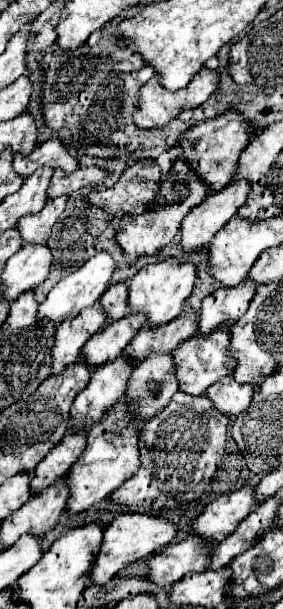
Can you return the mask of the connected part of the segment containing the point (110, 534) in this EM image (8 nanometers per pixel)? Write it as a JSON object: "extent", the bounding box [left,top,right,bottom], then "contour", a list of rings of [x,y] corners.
{"extent":[90,512,178,584],"contour":[[[122,512],[118,514],[104,530],[104,540],[100,554],[94,562],[94,570],[90,572],[94,584],[106,584],[112,576],[116,576],[124,566],[130,562],[136,562],[140,558],[146,558],[150,554],[160,552],[164,546],[172,544],[176,538],[178,528],[174,522],[160,518],[160,516],[150,516],[150,514],[136,514],[136,512]]]}

